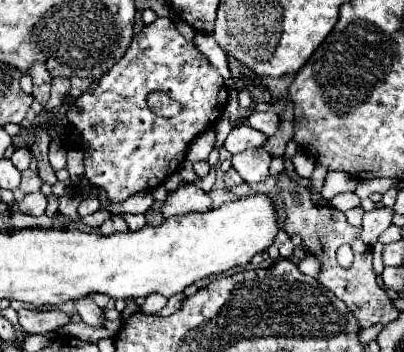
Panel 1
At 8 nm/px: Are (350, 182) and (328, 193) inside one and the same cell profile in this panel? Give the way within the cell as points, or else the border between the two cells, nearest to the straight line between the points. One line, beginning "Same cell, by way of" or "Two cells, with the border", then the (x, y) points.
Same cell, by way of (339, 186)

